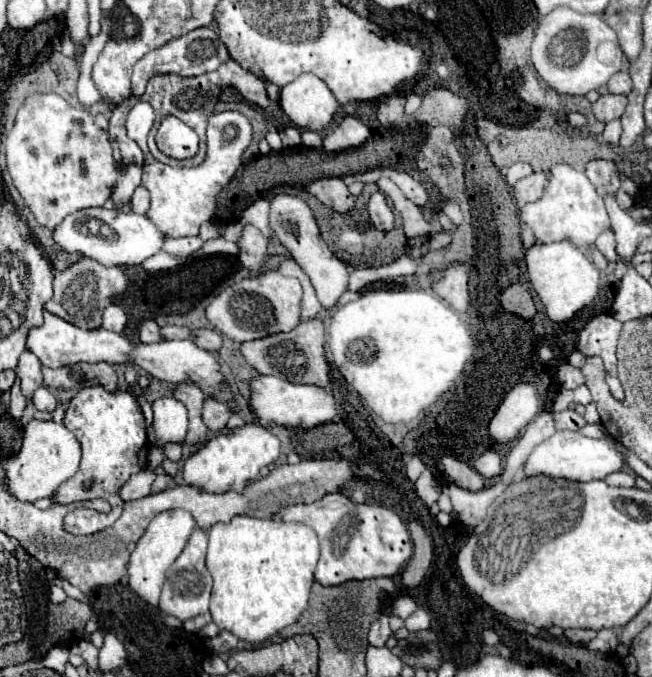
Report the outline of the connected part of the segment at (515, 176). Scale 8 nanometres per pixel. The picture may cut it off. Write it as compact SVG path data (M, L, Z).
M522 162L512 164L512 166L508 168L508 172L506 172L506 182L508 182L510 190L512 190L512 184L514 184L516 180L526 178L526 176L528 176L528 174L532 174L532 172L534 172L534 168L532 168L532 166L528 166L528 164L522 164Z

